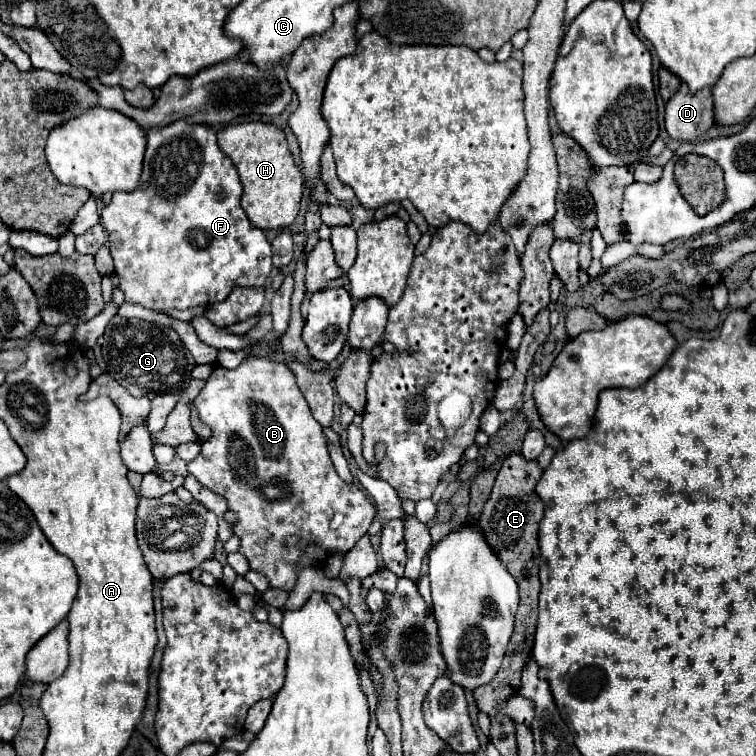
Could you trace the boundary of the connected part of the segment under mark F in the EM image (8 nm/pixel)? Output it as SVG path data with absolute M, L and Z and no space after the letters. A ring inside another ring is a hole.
M173 123L171 127L155 127L155 131L147 133L147 149L143 159L143 173L139 179L139 187L133 191L115 191L109 205L101 207L101 225L107 231L109 237L109 251L115 261L115 273L119 275L121 283L119 289L125 293L125 301L139 303L147 309L163 311L163 309L185 309L185 307L197 307L197 305L211 305L223 301L233 287L261 287L271 273L271 243L267 241L265 233L257 227L253 227L243 213L239 199L241 199L243 187L239 181L237 169L231 165L231 159L219 149L215 131L211 127L187 127L187 123Z

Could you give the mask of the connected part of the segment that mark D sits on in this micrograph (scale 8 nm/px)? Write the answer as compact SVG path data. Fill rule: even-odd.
M681 83L677 93L665 105L665 129L671 139L693 141L699 139L715 121L715 107L711 87L689 93Z

